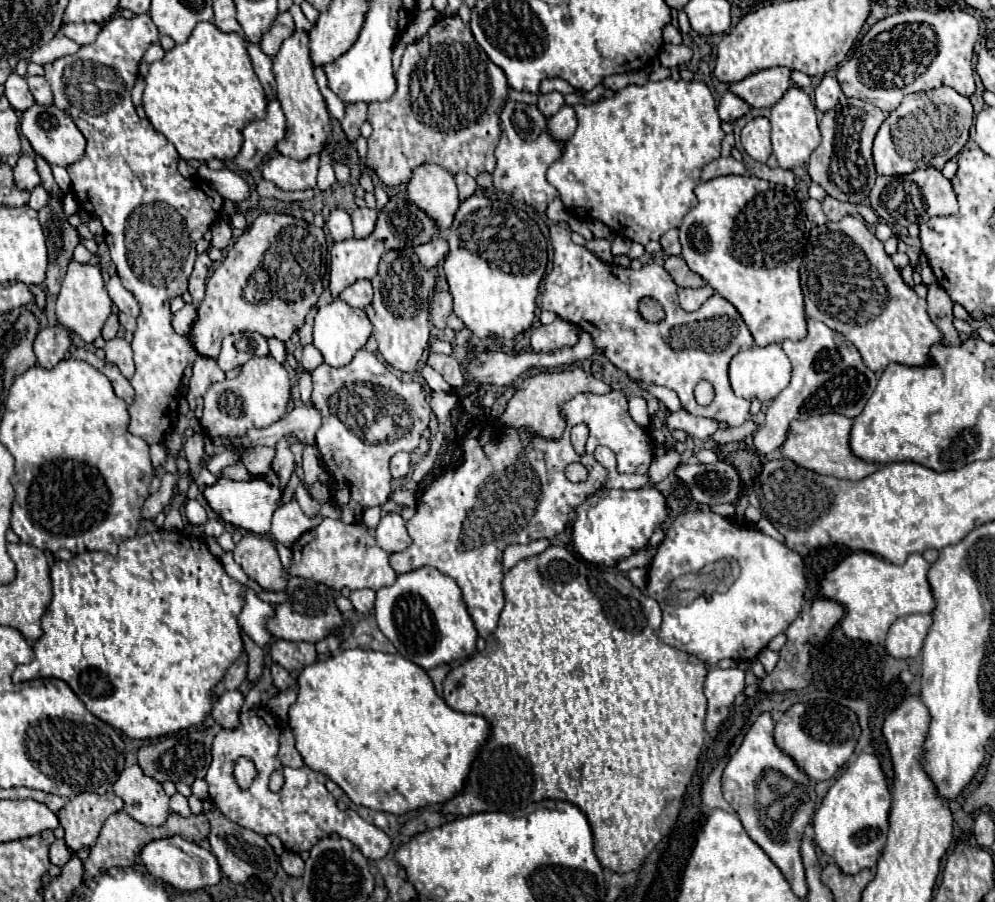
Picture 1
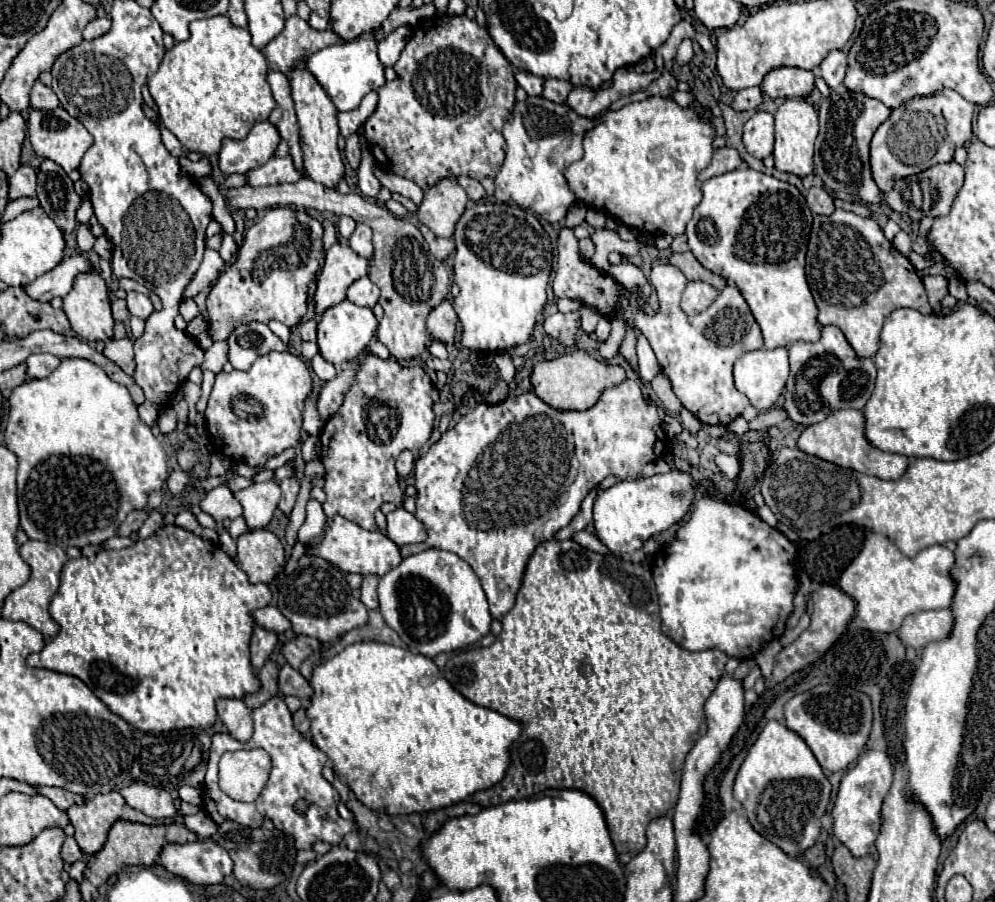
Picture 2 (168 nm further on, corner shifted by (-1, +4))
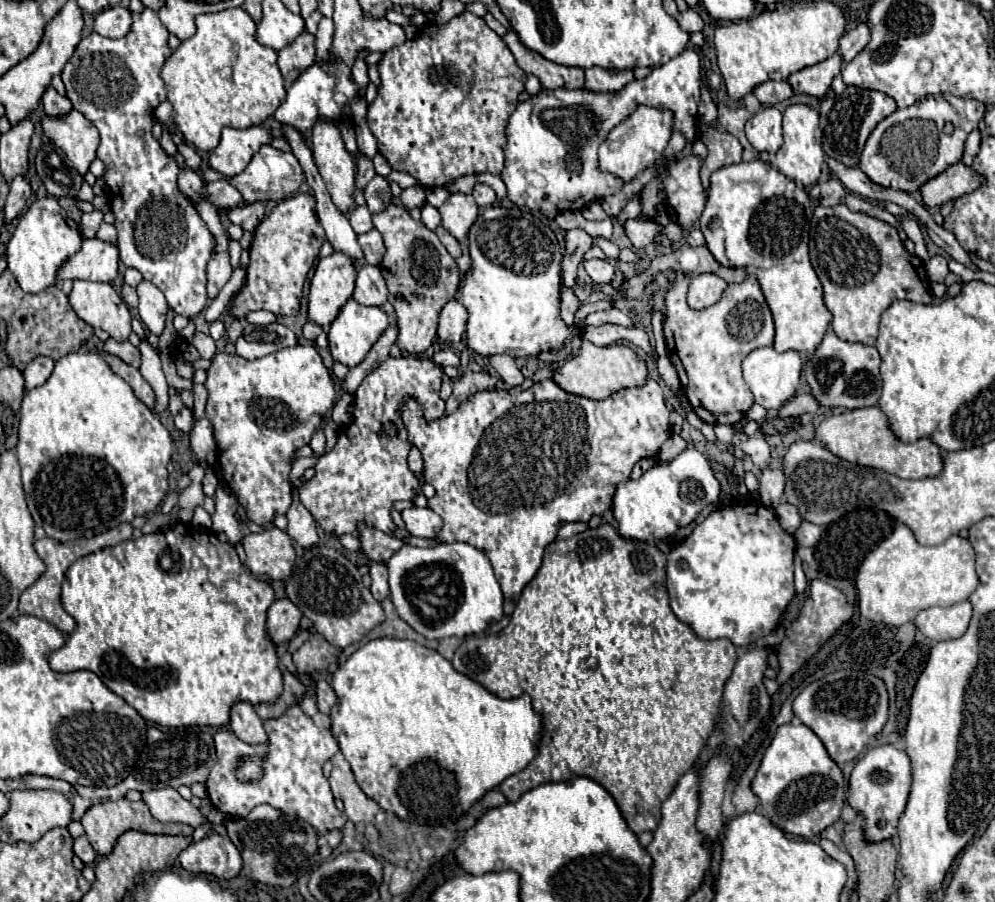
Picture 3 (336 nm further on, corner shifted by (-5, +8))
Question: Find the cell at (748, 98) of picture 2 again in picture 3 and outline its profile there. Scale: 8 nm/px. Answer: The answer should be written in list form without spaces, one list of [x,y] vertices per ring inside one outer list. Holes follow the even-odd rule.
[[[767,81],[767,83],[759,85],[753,93],[757,95],[757,99],[759,99],[763,105],[775,105],[775,103],[779,103],[779,101],[789,99],[789,97],[793,95],[793,87],[791,87],[787,81],[779,81],[779,83]]]

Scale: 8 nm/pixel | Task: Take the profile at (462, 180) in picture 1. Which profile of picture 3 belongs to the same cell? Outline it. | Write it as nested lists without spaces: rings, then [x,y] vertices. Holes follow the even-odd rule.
[[[477,183],[471,195],[473,195],[473,199],[477,201],[477,205],[479,205],[479,207],[493,205],[493,203],[495,203],[495,199],[497,199],[497,197],[495,197],[495,191],[493,191],[491,187],[483,185],[483,183]]]

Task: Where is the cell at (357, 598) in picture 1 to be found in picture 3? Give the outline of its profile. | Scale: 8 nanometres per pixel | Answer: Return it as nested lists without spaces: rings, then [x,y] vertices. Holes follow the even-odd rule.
[[[385,563],[371,565],[371,593],[377,601],[389,597],[389,583],[387,583],[387,567]]]

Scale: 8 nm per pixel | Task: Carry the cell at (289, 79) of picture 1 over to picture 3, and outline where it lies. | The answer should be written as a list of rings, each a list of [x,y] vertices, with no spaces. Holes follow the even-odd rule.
[[[317,121],[315,127],[311,129],[311,141],[313,141],[313,159],[315,165],[327,185],[327,191],[335,203],[335,207],[347,215],[353,207],[353,193],[355,193],[355,157],[345,149],[341,133],[337,129],[337,125],[329,123],[329,121]]]

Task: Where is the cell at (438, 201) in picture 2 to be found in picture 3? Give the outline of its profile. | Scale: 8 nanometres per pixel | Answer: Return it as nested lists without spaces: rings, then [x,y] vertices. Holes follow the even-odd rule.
[[[453,193],[441,207],[439,207],[443,227],[457,237],[459,243],[467,241],[467,231],[471,229],[471,223],[475,223],[479,215],[479,207],[471,195]]]

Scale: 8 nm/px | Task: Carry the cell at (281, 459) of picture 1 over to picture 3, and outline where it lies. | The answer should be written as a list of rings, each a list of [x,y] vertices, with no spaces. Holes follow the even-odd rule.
[[[297,491],[293,495],[293,503],[287,511],[287,519],[289,519],[289,527],[287,533],[289,537],[303,549],[309,549],[313,545],[317,545],[319,537],[317,537],[317,525],[313,515],[303,507],[303,503],[297,497]]]

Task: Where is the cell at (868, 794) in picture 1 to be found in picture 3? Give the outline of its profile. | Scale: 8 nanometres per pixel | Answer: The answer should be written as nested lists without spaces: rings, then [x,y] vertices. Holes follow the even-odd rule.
[[[879,745],[869,749],[857,761],[849,779],[847,803],[855,807],[859,813],[863,813],[865,835],[869,841],[891,839],[895,847],[899,847],[897,821],[899,815],[905,811],[909,789],[911,789],[911,763],[909,763],[909,755],[903,749],[897,749],[893,745]]]

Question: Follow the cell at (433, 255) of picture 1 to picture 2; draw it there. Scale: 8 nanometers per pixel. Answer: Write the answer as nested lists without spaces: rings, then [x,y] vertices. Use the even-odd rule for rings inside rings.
[[[419,225],[419,231],[421,231],[423,239],[425,239],[425,241],[427,241],[427,245],[429,245],[429,253],[431,253],[435,259],[445,261],[445,259],[451,255],[451,251],[455,249],[453,239],[437,237],[437,235],[435,235],[429,227],[425,227],[425,225]]]

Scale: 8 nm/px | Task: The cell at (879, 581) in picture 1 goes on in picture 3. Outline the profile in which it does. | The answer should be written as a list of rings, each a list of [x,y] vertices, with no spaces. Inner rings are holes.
[[[897,523],[893,533],[883,539],[859,567],[859,613],[871,621],[903,625],[913,621],[921,609],[929,609],[935,605],[949,607],[969,599],[977,585],[979,579],[975,573],[975,551],[969,539],[951,535],[945,543],[929,547],[921,545],[907,525]]]

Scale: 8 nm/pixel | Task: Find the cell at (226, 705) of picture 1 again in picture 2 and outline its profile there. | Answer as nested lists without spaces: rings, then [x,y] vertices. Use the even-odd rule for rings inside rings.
[[[217,699],[217,715],[239,741],[249,741],[253,735],[251,709],[241,699]]]

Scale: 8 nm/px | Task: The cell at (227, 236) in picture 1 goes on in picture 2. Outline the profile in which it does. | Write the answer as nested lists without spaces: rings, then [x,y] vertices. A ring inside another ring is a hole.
[[[223,233],[223,239],[221,239],[221,249],[219,249],[219,253],[221,253],[221,257],[223,257],[223,261],[225,261],[225,263],[229,263],[229,261],[231,261],[231,257],[233,257],[235,249],[237,249],[237,245],[235,245],[233,237],[231,237],[229,233]]]

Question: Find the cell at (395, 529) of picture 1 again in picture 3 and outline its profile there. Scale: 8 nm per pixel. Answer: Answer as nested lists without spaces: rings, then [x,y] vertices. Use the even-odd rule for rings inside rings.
[[[411,507],[411,509],[405,509],[401,515],[407,531],[413,537],[435,537],[443,527],[443,519],[431,509]]]

